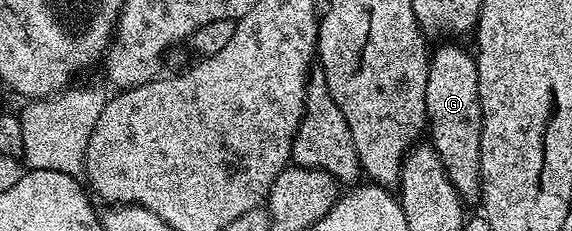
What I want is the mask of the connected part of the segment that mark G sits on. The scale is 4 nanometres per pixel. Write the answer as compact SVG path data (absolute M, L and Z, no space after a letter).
M448 40L445 46L440 46L431 51L428 60L428 75L426 76L426 134L429 134L430 145L438 152L438 156L442 160L442 164L448 173L448 179L465 203L475 203L480 197L480 141L482 140L482 108L480 107L480 97L478 96L478 68L476 67L475 57L471 53L468 54L460 46L455 46L455 41Z

